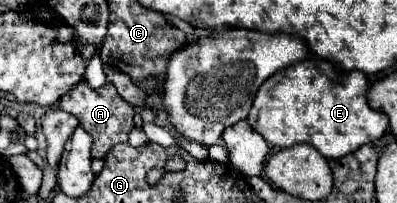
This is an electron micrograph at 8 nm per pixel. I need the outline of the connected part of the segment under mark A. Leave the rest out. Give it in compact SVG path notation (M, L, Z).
M80 81L76 85L76 89L72 89L62 96L60 109L74 115L78 119L79 125L91 135L93 138L92 157L106 157L106 153L108 153L108 149L112 149L112 145L126 143L128 133L134 127L134 123L132 123L134 107L118 95L118 91L112 83L106 83L100 89L90 89L84 81Z

